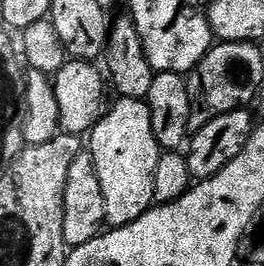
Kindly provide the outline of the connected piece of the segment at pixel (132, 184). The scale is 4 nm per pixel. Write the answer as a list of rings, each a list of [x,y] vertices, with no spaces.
[[[123,97],[116,101],[102,113],[87,138],[87,150],[95,160],[95,172],[99,172],[103,188],[105,220],[113,228],[139,220],[154,205],[155,164],[163,153],[151,128],[148,101]]]

